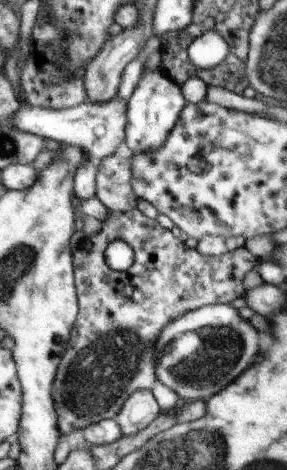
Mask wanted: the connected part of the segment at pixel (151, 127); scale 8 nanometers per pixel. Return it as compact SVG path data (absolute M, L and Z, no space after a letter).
M144 68L133 94L127 101L128 126L125 127L125 144L131 149L133 155L161 148L186 103L180 85L172 81L162 69Z

